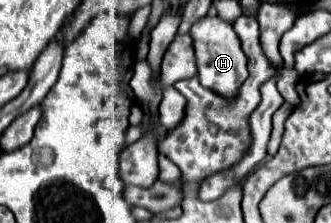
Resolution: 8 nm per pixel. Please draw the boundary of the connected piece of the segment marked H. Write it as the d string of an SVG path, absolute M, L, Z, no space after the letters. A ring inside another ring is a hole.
M204 16L200 20L200 24L194 24L194 28L190 30L190 36L194 38L200 84L228 100L236 98L240 86L248 78L248 68L246 68L246 56L242 52L242 46L240 46L240 40L238 40L234 28L230 24L226 24L224 20L218 20L218 16L214 16L214 18Z

